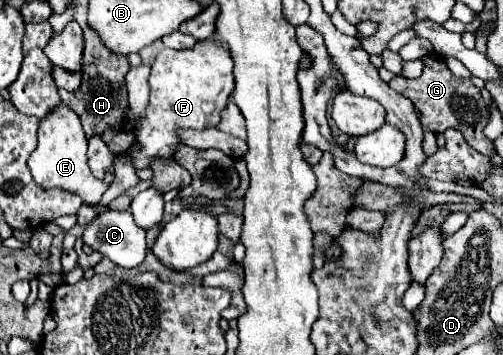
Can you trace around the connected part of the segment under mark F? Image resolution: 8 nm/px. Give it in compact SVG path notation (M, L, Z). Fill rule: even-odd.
M214 39L210 41L198 41L194 49L190 51L174 51L174 49L162 49L152 63L152 73L150 73L150 103L146 107L146 117L136 121L136 137L134 143L138 149L128 149L122 155L130 159L134 169L146 169L152 165L154 159L172 159L178 147L182 147L182 139L178 137L178 129L206 129L206 127L218 127L220 123L220 113L226 109L228 99L232 95L234 87L234 61L230 51L222 45L216 43Z

